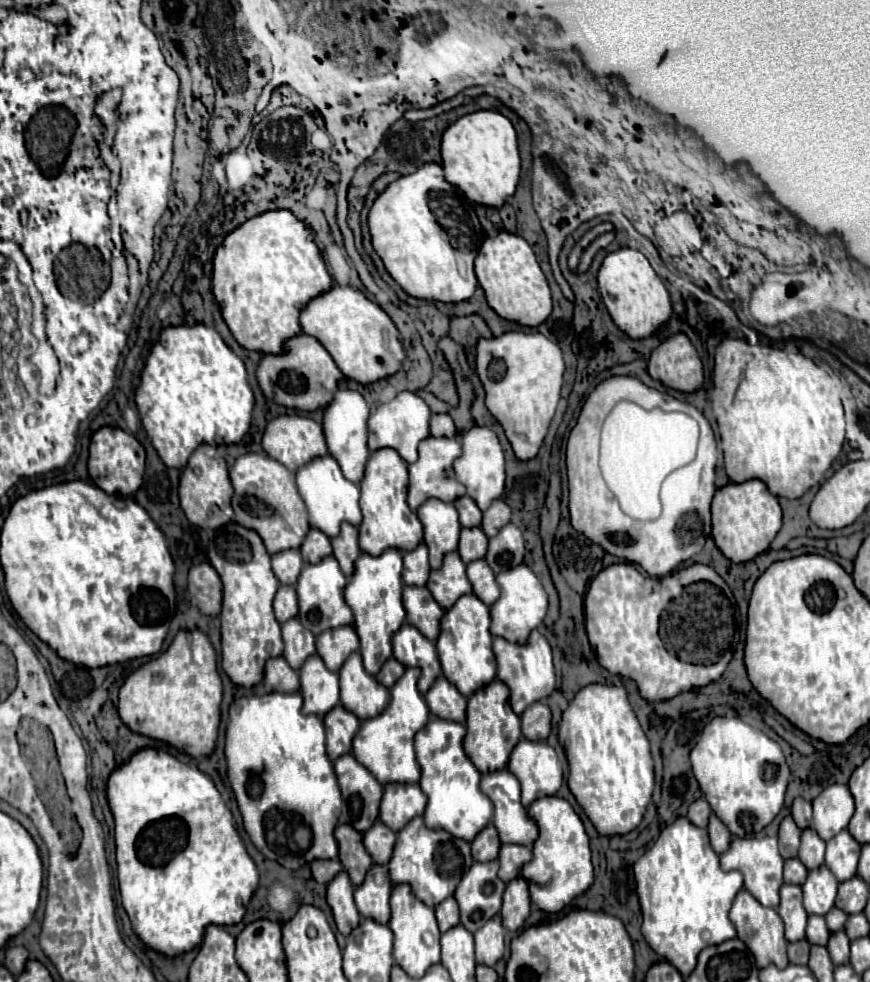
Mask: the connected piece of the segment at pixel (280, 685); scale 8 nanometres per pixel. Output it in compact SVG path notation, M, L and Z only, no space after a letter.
M282 656L266 660L262 684L266 692L298 692L300 688L298 674L288 666Z

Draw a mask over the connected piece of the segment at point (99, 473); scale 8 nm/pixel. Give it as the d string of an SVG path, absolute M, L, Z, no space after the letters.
M104 426L104 428L100 428L100 430L96 430L92 434L88 474L90 474L92 482L98 488L106 490L108 494L132 496L142 484L144 462L146 462L144 448L140 446L140 442L132 434L128 434L128 432L120 430L120 428L112 428L112 426Z

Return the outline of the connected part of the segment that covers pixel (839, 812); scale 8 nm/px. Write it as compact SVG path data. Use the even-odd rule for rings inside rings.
M832 784L814 798L812 808L812 828L818 832L822 840L830 840L848 826L854 814L854 798L848 786Z

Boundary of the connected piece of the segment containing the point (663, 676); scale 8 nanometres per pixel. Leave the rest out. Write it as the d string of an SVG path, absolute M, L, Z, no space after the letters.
M618 562L598 572L586 590L586 596L584 596L586 632L600 666L612 674L632 678L638 684L640 696L648 702L668 700L680 692L702 688L718 680L722 672L726 670L726 660L710 664L710 666L680 662L676 656L670 656L666 652L660 640L660 616L664 604L674 594L682 594L682 588L686 584L692 584L698 580L706 580L720 588L726 588L726 582L706 564L692 564L688 568L666 574L662 578L654 578L654 576L638 572L628 562Z

